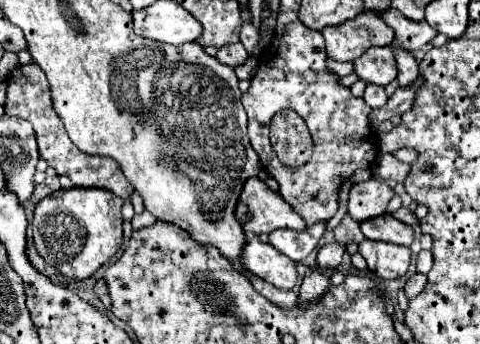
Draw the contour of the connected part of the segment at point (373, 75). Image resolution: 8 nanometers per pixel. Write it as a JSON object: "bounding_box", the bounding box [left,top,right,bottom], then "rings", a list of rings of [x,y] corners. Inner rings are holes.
{"bounding_box":[355,47,397,85],"rings":[[[371,47],[359,59],[355,59],[355,73],[365,83],[375,85],[389,85],[397,77],[397,61],[391,49],[377,49]]]}

